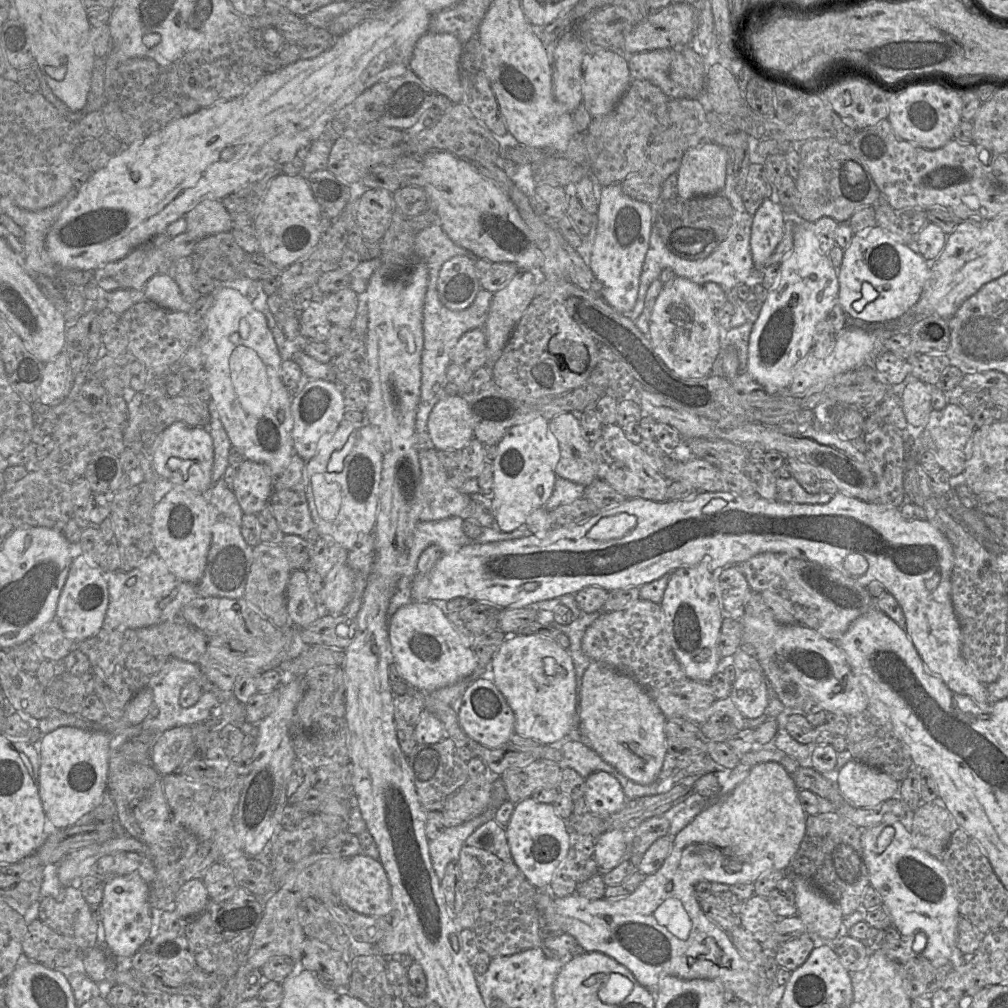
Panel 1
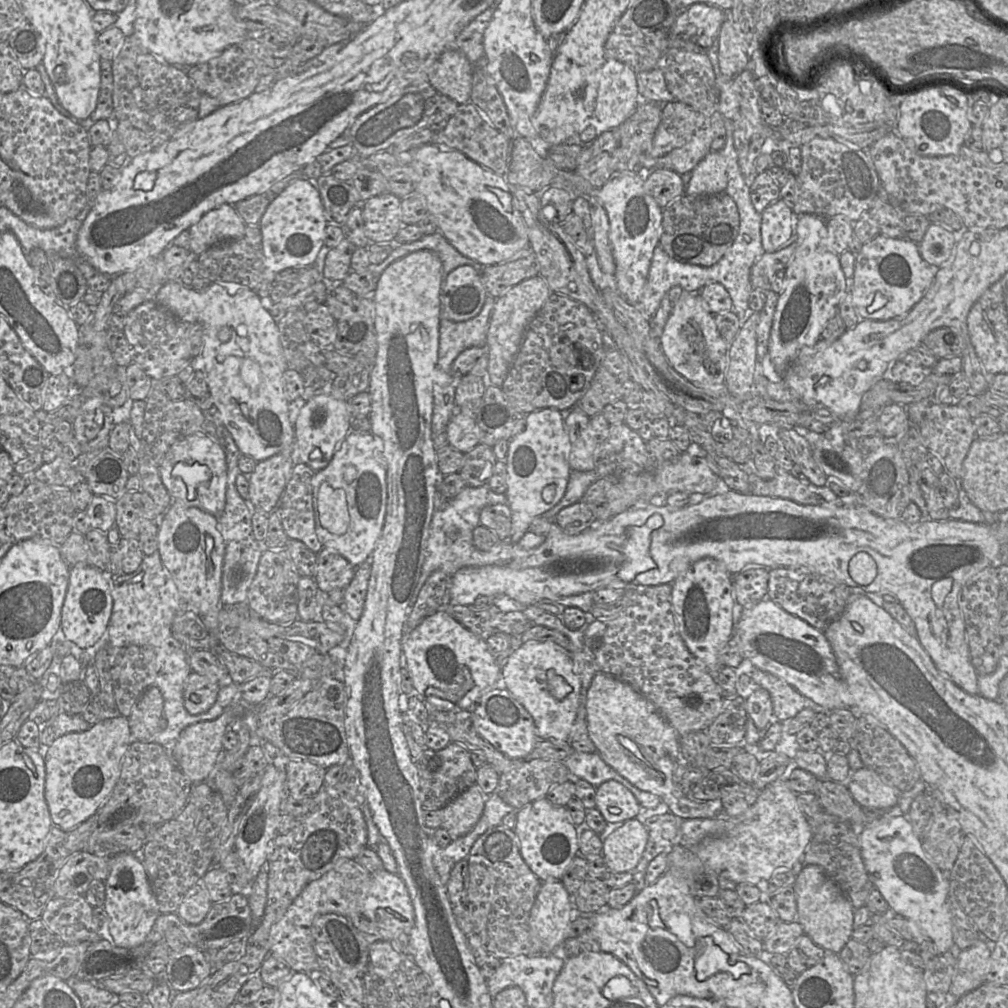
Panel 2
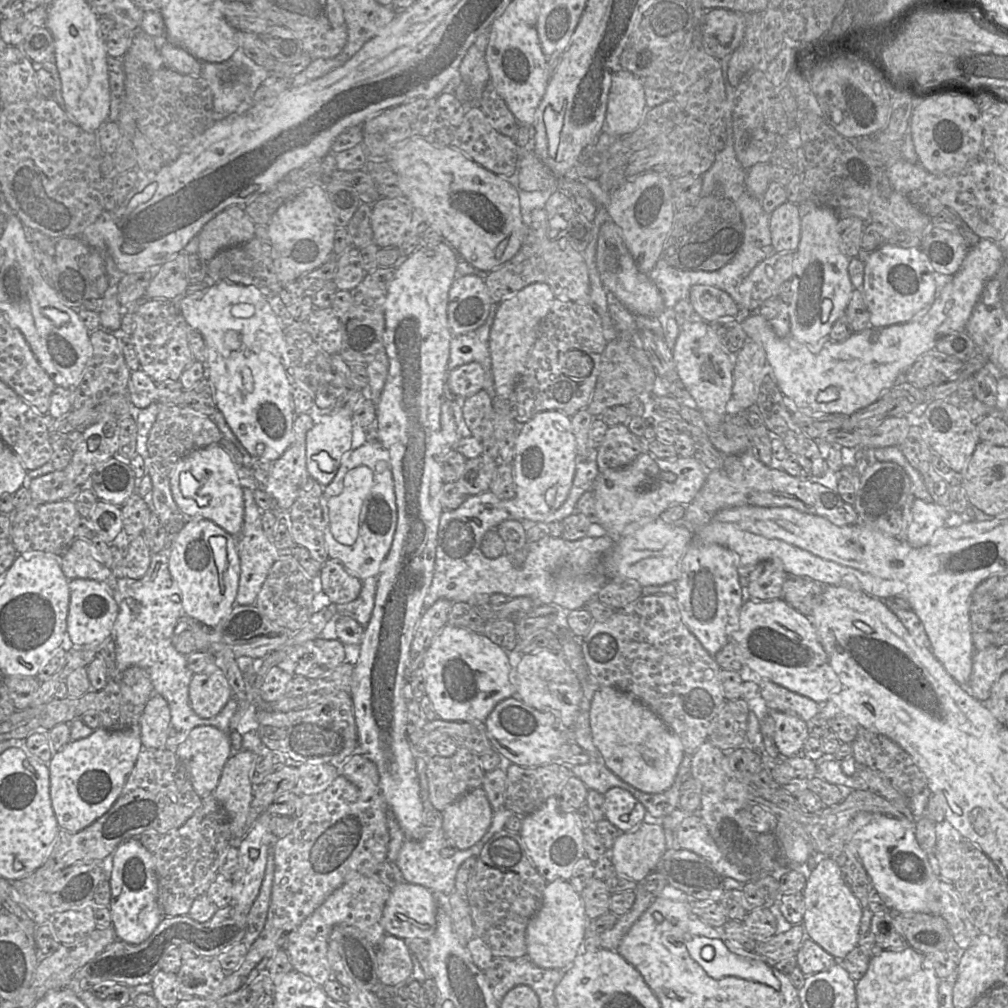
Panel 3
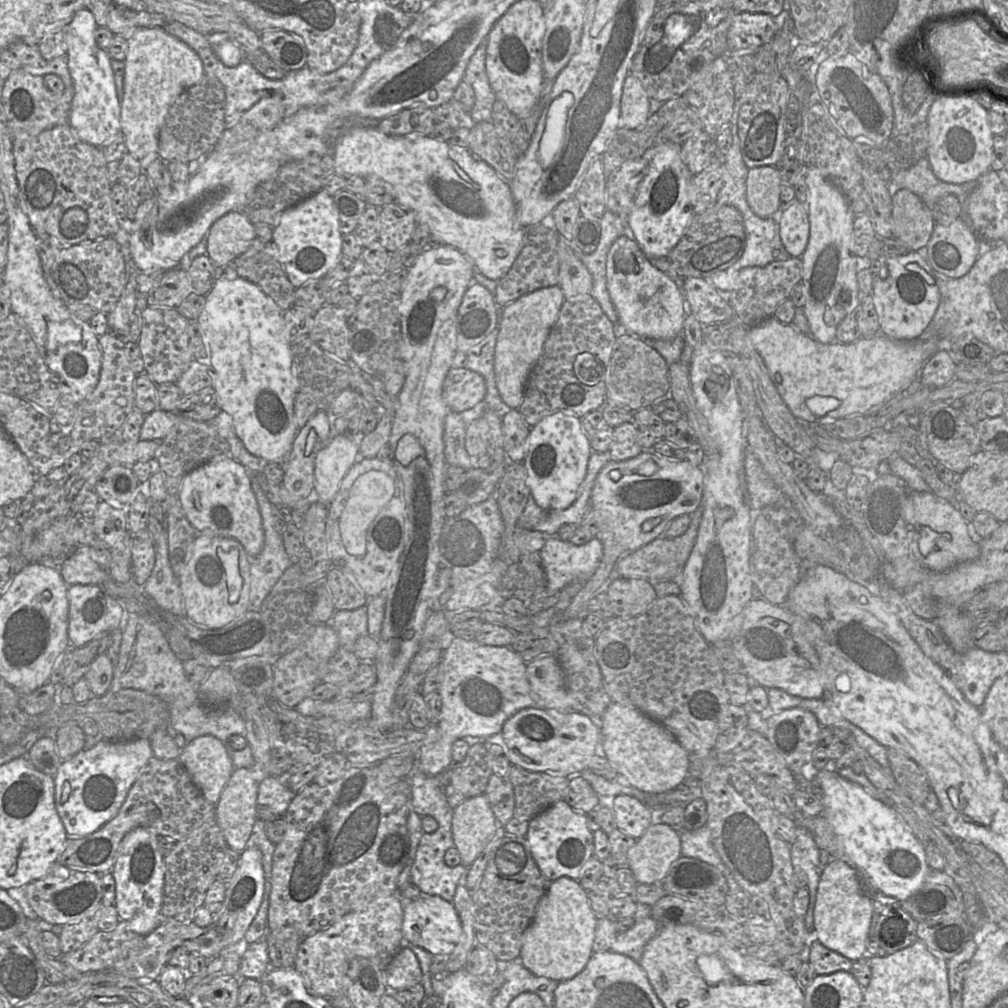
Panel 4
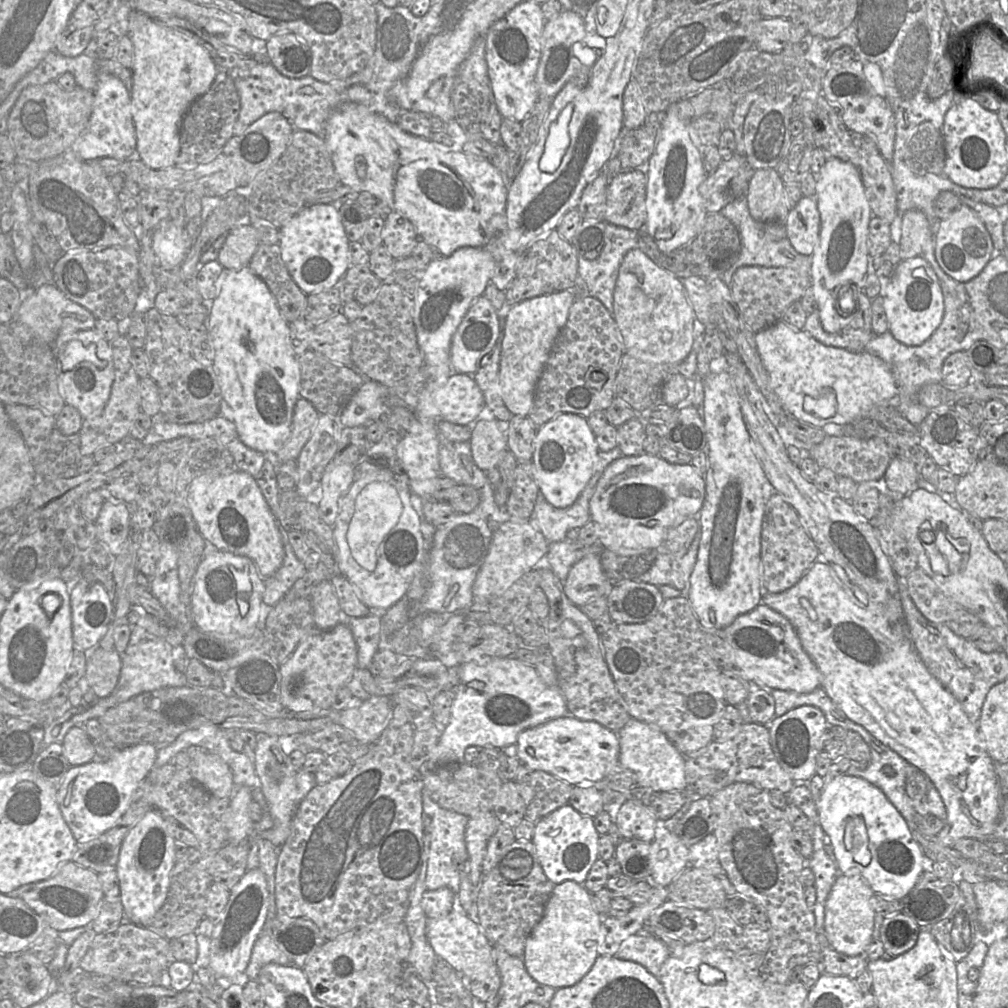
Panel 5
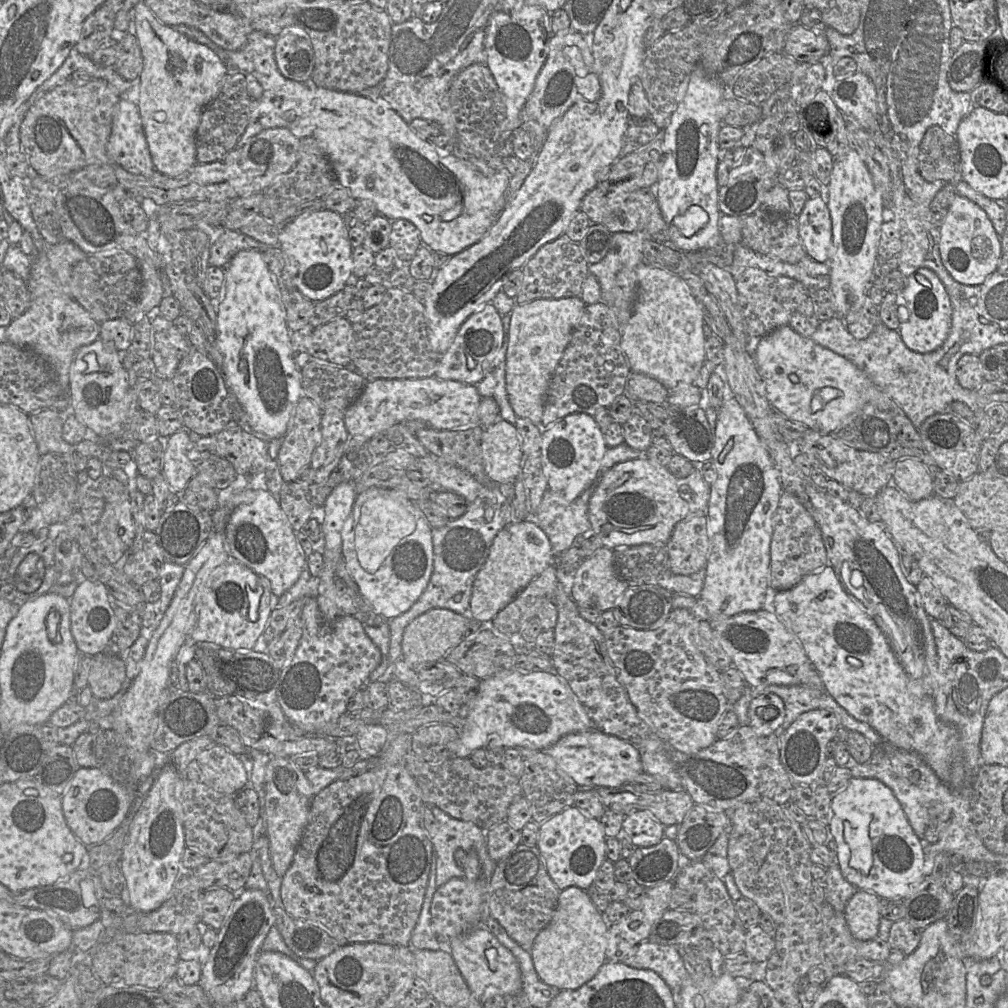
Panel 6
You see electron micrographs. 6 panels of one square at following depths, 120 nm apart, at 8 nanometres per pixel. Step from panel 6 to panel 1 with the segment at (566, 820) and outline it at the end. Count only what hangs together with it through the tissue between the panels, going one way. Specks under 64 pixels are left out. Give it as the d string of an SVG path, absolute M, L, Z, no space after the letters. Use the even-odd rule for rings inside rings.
M530 797L515 804L505 833L511 856L517 867L538 891L547 889L555 870L570 850L570 828L566 819L556 814L552 804L540 803Z

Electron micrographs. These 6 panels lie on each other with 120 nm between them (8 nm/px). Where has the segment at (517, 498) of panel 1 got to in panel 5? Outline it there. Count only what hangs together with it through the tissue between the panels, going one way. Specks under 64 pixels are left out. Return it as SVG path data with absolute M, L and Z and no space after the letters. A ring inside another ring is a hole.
M572 413L556 414L551 421L538 427L532 457L534 476L540 492L551 505L566 508L575 503L593 475L599 451L596 436L589 427L587 418L583 416Z

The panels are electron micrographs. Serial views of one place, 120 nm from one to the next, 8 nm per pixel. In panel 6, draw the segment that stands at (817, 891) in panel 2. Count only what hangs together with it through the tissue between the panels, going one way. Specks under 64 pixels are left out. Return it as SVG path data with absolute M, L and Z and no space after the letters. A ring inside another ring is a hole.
M857 890L848 901L843 913L855 939L868 941L878 936L881 919L879 900L871 892Z

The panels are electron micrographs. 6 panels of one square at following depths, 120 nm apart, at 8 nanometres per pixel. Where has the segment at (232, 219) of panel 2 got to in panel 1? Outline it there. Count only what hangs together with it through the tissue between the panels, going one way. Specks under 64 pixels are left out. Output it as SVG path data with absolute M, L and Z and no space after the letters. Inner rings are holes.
M205 199L186 215L186 232L194 239L201 239L211 234L231 232L233 221L227 209L217 199Z

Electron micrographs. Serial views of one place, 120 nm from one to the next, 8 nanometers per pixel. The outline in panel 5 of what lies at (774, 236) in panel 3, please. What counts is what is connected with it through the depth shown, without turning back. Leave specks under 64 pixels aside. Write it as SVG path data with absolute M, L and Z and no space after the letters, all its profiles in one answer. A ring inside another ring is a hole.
M803 196L784 221L787 238L795 250L811 256L819 242L820 213L815 197Z

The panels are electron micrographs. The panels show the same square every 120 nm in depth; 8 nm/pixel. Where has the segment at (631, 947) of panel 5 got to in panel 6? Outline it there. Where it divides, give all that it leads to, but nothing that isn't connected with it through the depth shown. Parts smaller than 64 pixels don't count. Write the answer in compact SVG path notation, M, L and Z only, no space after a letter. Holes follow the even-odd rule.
M644 941L639 944L634 953L629 953L627 958L620 960L620 962L632 968L653 970L665 981L672 992L680 993L684 980L687 977L683 961L677 949L673 946Z

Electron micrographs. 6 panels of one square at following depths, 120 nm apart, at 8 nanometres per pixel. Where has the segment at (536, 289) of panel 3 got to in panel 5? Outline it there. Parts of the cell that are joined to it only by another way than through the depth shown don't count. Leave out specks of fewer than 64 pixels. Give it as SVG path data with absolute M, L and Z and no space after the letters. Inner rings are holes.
M563 290L530 298L510 307L502 341L500 385L504 403L512 414L529 415L539 377L577 297L574 290Z

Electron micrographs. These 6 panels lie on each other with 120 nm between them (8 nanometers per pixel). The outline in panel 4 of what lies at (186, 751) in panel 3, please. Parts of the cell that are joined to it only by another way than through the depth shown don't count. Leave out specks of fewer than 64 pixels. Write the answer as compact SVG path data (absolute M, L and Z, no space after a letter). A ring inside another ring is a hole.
M214 736L197 737L181 749L178 761L204 798L216 805L234 770L225 745Z

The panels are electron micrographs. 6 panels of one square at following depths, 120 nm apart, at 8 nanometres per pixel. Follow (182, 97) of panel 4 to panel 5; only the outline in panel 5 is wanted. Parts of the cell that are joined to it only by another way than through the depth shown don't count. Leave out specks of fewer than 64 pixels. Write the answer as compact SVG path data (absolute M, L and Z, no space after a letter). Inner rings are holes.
M220 70L212 85L187 109L180 123L180 152L175 167L194 169L209 163L234 135L234 126L240 112L240 97L234 79L228 71Z

